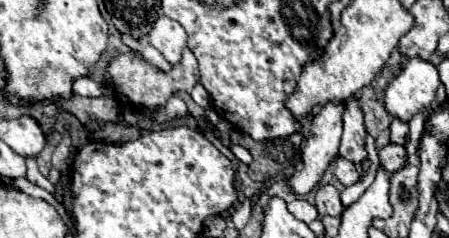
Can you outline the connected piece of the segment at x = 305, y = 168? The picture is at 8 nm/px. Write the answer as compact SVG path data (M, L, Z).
M326 104L316 112L316 116L312 120L310 138L306 140L304 150L302 150L302 162L286 178L286 184L292 190L292 194L308 194L310 190L314 190L318 186L318 182L322 180L324 172L328 170L330 162L338 156L338 144L340 144L340 136L342 136L342 110L344 110L342 104Z

